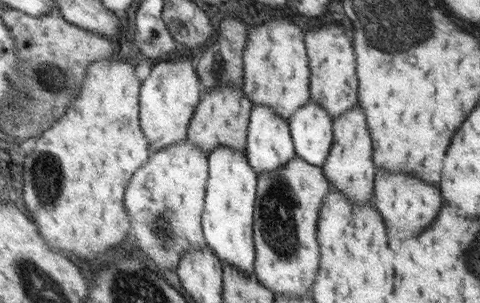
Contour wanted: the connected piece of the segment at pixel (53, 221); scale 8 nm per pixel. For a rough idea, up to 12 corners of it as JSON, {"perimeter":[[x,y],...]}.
{"perimeter":[[122,55],[24,164],[42,236],[102,258],[153,152]]}

